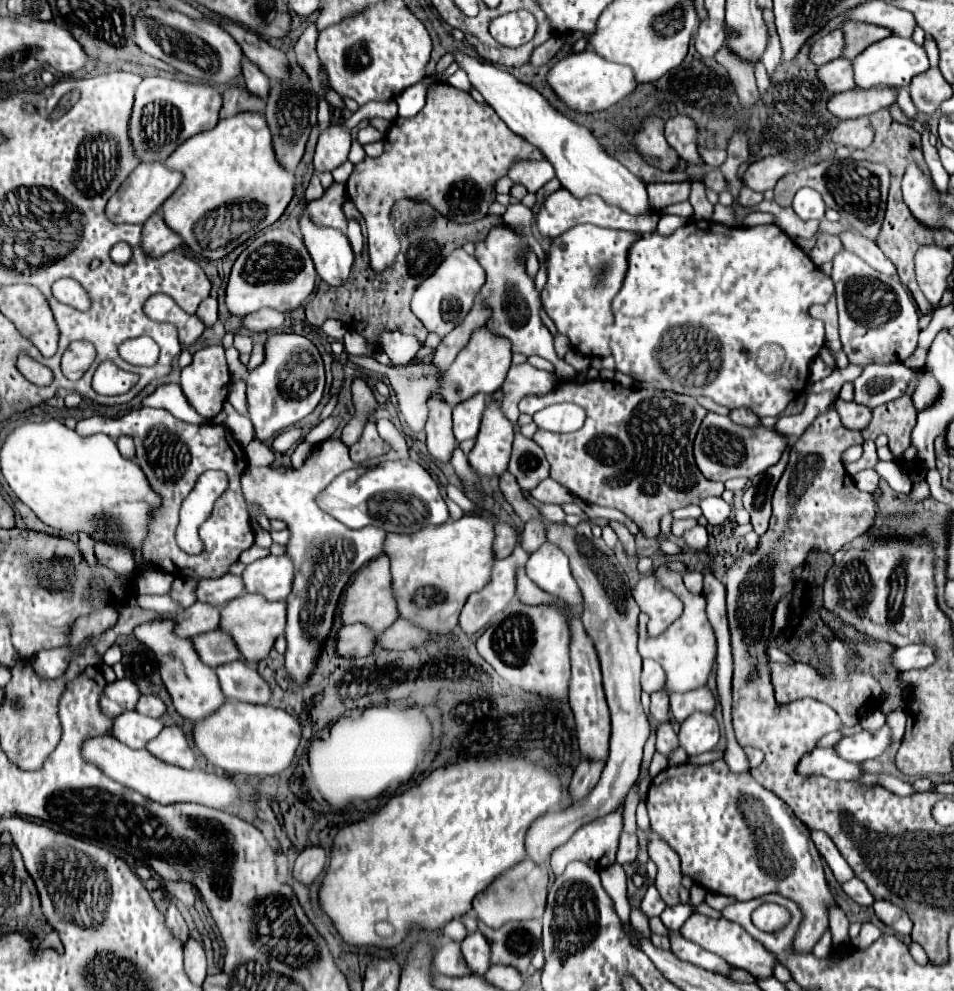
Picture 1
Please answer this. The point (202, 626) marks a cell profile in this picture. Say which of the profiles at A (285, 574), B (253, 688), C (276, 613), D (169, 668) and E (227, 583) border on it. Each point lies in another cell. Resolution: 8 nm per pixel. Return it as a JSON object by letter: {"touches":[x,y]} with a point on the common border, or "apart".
{"A":"apart","B":"apart","C":{"touches":[220,617]},"D":{"touches":[176,632]},"E":{"touches":[208,603]}}

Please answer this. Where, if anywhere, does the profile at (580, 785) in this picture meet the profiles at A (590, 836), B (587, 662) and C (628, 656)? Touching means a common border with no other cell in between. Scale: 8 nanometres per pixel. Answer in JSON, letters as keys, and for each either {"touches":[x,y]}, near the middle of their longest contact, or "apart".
{"A":"apart","B":{"touches":[593,758]},"C":{"touches":[594,786]}}

